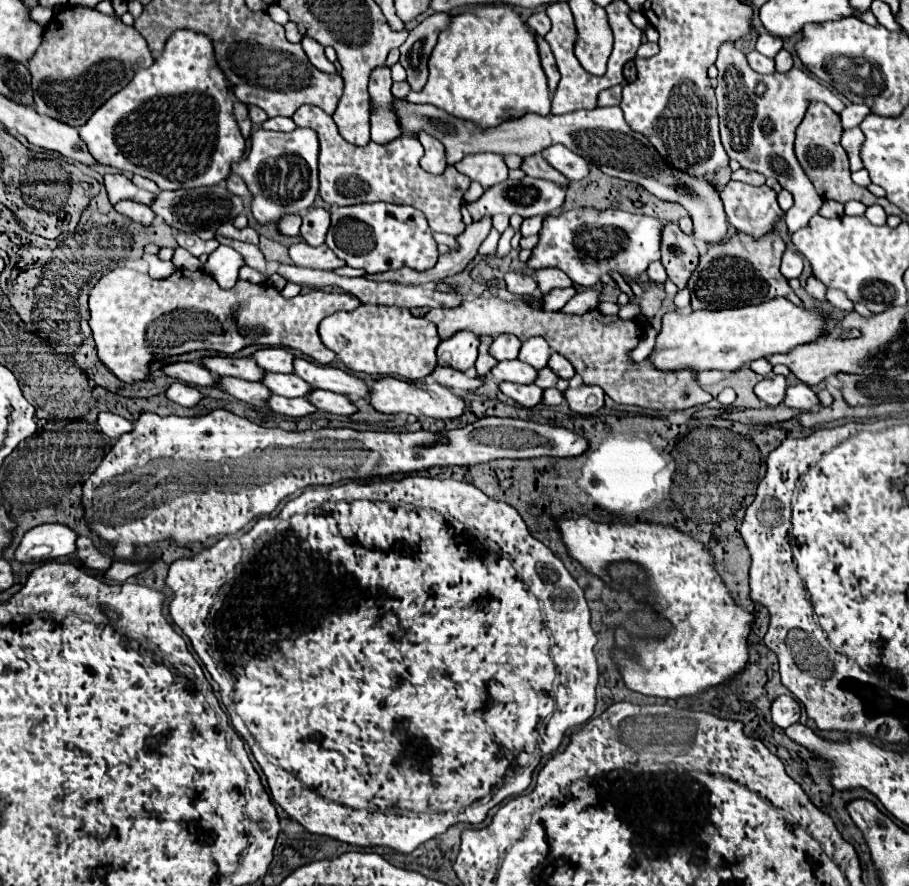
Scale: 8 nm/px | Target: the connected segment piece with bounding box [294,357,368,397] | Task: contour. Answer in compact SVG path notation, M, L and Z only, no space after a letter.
M302 357L294 359L294 375L298 375L300 379L304 379L308 385L316 389L328 389L332 393L342 393L342 395L356 393L358 397L368 395L368 385L362 379L336 367L316 365Z

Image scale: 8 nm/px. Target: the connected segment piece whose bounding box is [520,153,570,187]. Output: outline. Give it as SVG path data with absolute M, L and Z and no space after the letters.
M540 153L532 155L532 157L526 157L520 169L530 177L546 179L546 181L552 181L552 183L558 183L558 185L564 185L564 187L570 183L562 173L558 173L552 165L548 165Z

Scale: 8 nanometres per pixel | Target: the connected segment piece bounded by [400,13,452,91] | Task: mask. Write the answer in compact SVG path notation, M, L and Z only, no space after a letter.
M434 13L410 29L408 39L400 47L400 63L408 73L408 83L414 91L422 89L428 79L428 57L436 47L442 29L448 29L452 21L450 13Z

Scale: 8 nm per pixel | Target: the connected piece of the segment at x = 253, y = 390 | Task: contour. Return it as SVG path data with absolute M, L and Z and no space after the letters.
M218 377L218 389L230 393L232 397L252 405L252 407L264 407L264 399L268 399L268 389L260 383L236 379L236 377Z

